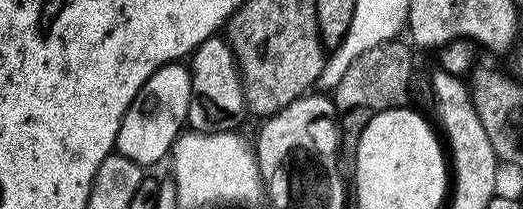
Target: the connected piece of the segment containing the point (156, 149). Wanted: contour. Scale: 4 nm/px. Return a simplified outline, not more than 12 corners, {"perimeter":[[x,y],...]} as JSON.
{"perimeter":[[166,63],[123,113],[116,154],[143,169],[186,126],[188,66]]}

